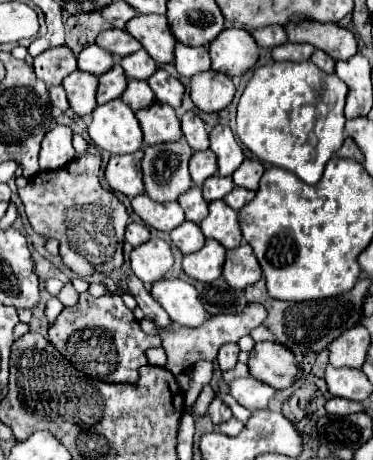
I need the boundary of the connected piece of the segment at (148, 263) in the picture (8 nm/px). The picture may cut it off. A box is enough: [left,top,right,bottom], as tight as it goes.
[130,237,174,285]

